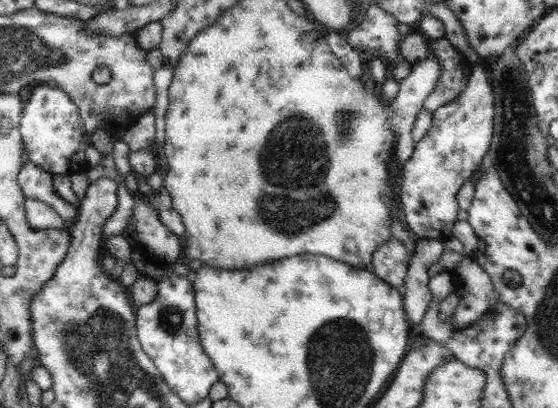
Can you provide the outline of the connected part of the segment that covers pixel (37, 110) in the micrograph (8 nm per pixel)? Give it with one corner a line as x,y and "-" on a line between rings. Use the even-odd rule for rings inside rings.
46,83
35,87
30,98
23,104
19,130
29,161
52,177
71,175
87,167
85,149
91,146
91,133
83,126
79,107
64,90
50,87

